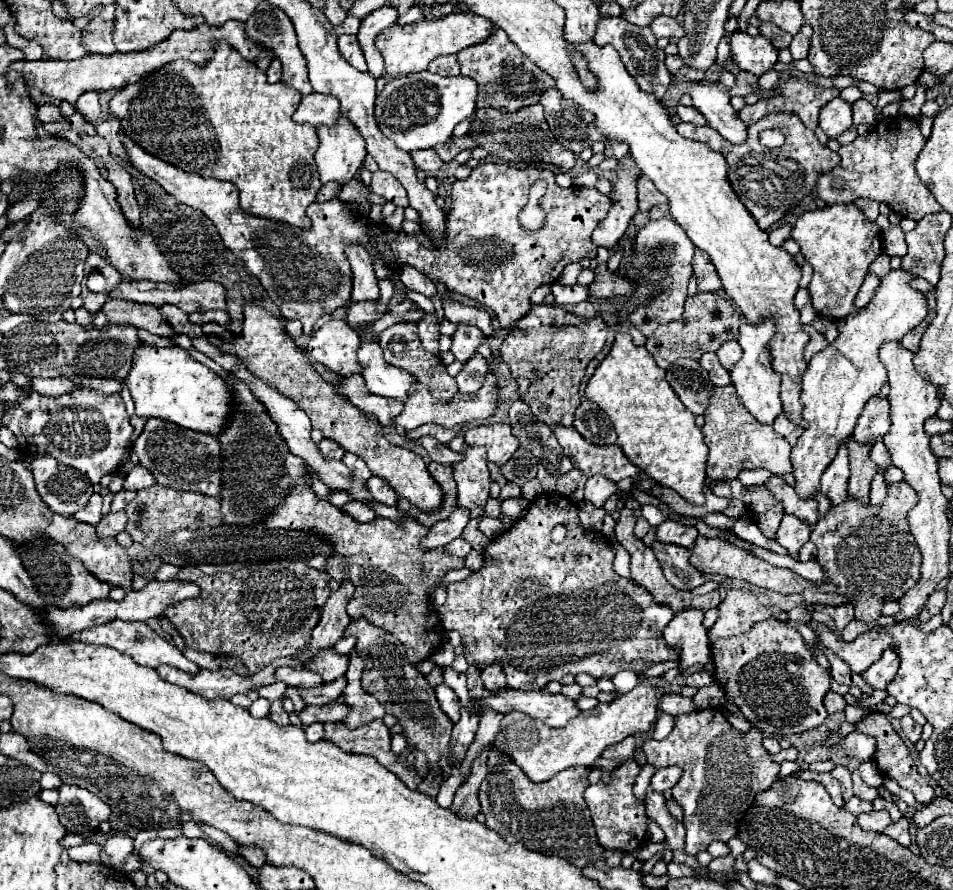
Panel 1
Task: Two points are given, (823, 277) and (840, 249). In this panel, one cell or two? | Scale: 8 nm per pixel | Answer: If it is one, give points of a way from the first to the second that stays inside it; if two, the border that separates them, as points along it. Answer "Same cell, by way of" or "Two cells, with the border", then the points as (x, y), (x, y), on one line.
Same cell, by way of (835, 263)

